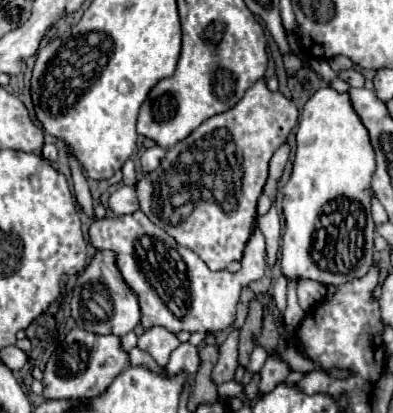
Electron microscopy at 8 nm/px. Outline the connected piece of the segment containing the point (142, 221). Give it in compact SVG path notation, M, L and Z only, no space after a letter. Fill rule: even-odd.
M138 210L126 216L94 220L90 230L90 244L100 250L112 250L116 254L116 266L136 294L142 320L140 324L148 330L154 326L163 326L177 334L182 330L218 334L228 330L236 320L236 306L240 300L240 290L262 278L266 272L266 248L264 234L256 228L244 248L242 268L238 272L212 272L202 258L192 250L178 246L162 228L154 226L148 216Z

